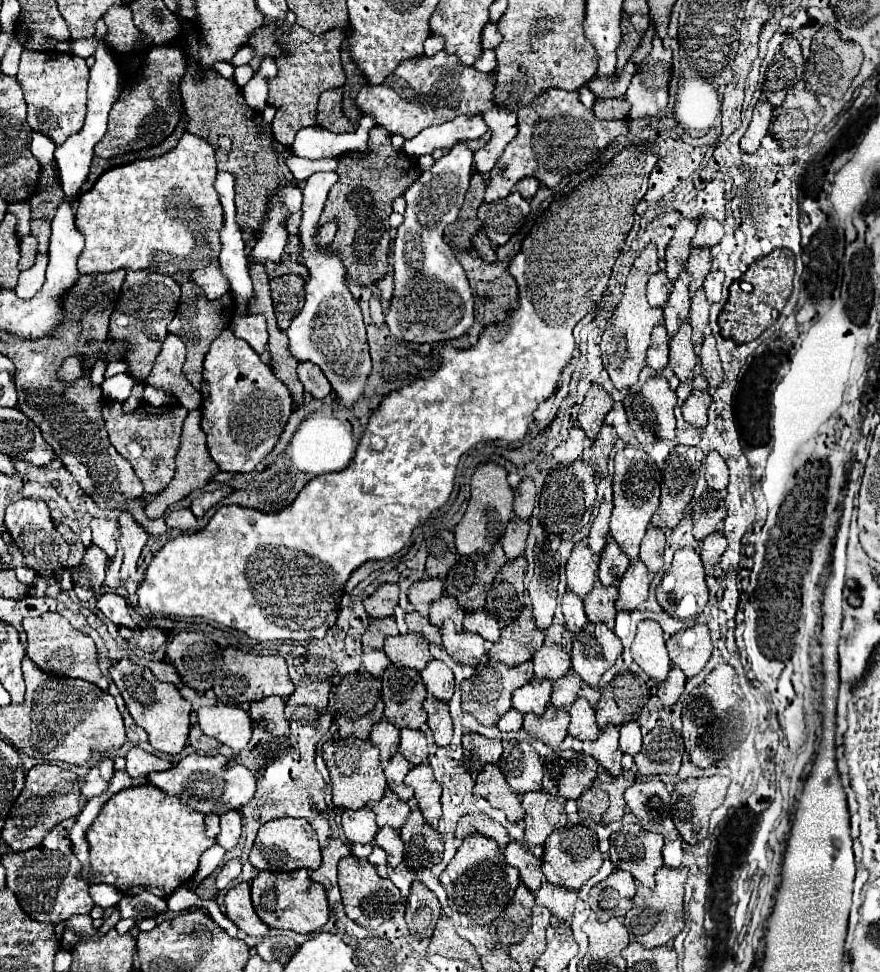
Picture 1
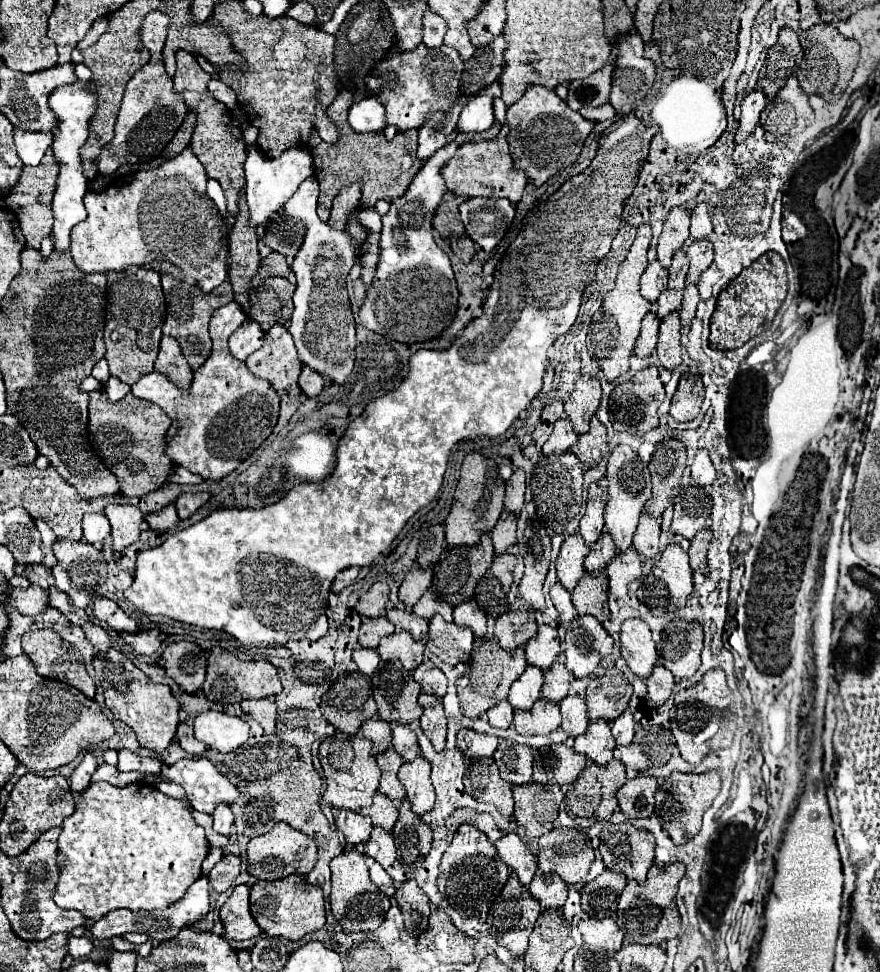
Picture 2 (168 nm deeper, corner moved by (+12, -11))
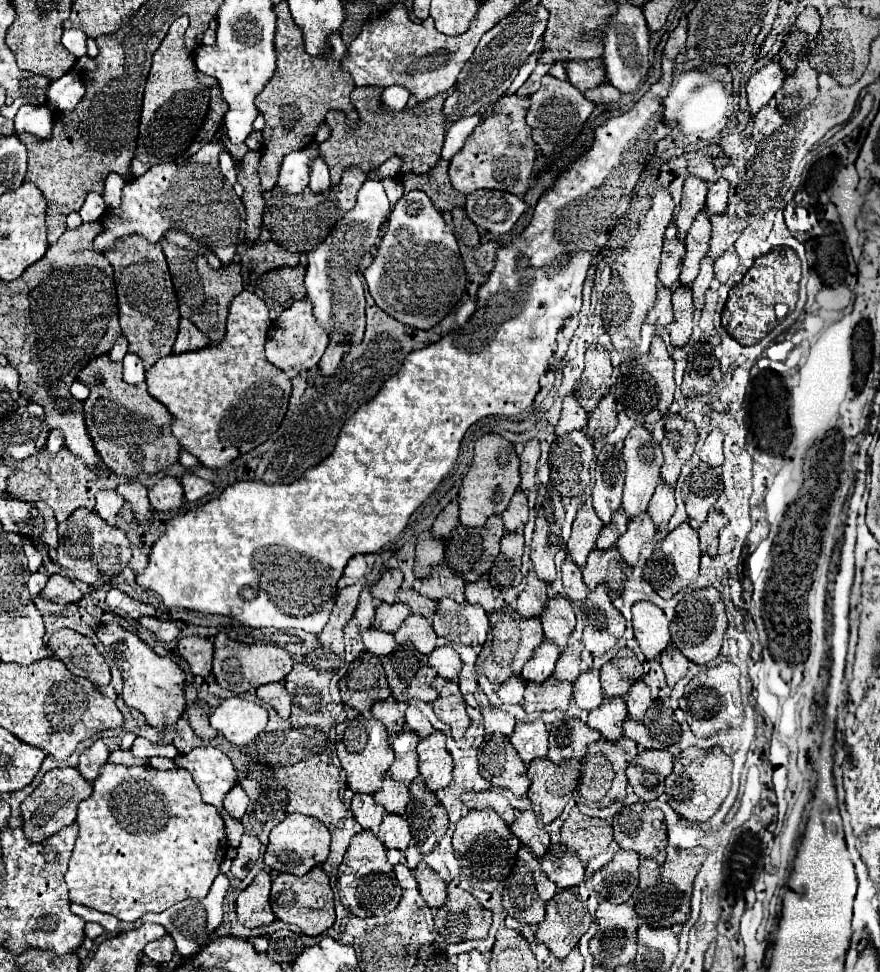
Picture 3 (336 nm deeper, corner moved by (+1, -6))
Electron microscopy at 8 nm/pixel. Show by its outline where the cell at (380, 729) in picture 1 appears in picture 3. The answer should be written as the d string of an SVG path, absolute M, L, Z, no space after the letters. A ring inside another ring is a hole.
M390 700L390 702L376 702L372 706L372 716L386 726L388 734L396 734L396 732L404 730L404 724L406 724L404 722L404 712L398 706L400 704L394 702L394 700Z

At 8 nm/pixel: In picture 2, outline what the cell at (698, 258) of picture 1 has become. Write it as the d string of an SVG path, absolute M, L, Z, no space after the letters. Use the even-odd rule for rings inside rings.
M701 239L701 241L693 241L687 249L687 257L689 257L689 273L687 273L687 283L697 283L701 273L713 263L715 251L709 239Z

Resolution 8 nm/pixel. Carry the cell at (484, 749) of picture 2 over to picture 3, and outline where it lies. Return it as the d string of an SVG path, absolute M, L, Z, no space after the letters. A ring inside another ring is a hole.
M484 708L482 710L482 716L484 716L484 728L488 734L504 734L504 736L510 736L514 732L514 726L516 726L516 720L514 716L498 710L498 708Z

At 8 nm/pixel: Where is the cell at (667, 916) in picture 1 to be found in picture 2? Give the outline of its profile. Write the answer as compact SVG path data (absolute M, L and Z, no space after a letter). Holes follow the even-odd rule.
M669 863L669 865L653 865L647 873L645 883L627 881L617 905L617 925L625 933L625 943L663 943L677 937L681 929L681 917L677 911L675 895L681 877L685 875L683 863Z

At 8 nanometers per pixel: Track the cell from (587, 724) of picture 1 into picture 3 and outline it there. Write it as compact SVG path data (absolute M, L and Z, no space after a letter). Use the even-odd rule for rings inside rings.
M582 674L574 682L572 700L578 704L580 710L586 710L586 712L592 712L594 708L598 708L602 702L602 688L600 688L598 674Z

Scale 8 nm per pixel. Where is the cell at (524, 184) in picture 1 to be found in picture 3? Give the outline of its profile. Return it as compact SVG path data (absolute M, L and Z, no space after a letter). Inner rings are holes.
M504 96L494 104L494 114L486 118L466 140L464 148L450 160L452 186L462 194L472 194L480 188L506 190L524 198L530 190L532 168L536 160L536 144L526 124L528 98L526 96Z

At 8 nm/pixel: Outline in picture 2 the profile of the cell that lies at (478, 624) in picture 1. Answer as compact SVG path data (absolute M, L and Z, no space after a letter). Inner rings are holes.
M475 599L471 601L465 601L465 603L459 603L453 611L453 617L455 617L455 623L459 625L469 625L475 633L475 637L483 637L487 633L487 617L485 613L477 607Z

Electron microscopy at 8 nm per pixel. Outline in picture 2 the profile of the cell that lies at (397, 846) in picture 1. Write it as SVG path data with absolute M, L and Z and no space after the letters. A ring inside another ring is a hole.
M373 827L371 837L365 841L365 855L373 857L377 863L381 863L385 869L391 867L391 863L395 861L397 853L395 853L395 841L393 835L389 831L385 831L383 827Z

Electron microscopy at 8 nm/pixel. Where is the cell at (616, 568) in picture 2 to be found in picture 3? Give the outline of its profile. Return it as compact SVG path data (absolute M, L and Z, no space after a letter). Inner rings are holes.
M644 512L640 516L636 516L636 520L632 518L628 522L628 530L620 536L620 540L616 542L616 548L622 556L622 560L628 566L636 566L640 560L640 550L646 542L652 540L652 536L656 534L656 528L650 520L650 516Z

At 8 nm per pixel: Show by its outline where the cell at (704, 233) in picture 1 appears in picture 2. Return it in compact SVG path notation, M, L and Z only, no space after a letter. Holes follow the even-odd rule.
M699 203L691 211L691 237L701 239L701 237L707 237L711 231L713 231L713 225L711 225L711 219L709 219L709 205Z

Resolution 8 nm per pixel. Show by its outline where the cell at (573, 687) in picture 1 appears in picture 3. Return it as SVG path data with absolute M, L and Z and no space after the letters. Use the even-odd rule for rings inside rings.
M570 638L568 646L562 650L556 662L556 672L554 672L556 680L572 684L580 676L580 652L582 652L582 642Z

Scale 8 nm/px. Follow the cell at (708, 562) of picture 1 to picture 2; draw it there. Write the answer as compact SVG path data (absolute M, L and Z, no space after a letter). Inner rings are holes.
M701 529L693 539L691 539L691 547L689 547L689 557L691 557L691 569L699 571L703 575L709 575L707 569L707 549L711 543L711 529Z

